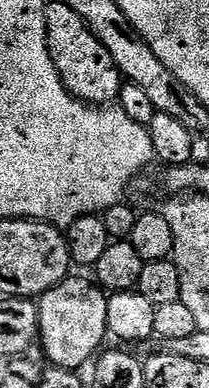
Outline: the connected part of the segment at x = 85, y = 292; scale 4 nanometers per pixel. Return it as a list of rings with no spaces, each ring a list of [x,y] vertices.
[[[68,276],[53,288],[49,288],[49,292],[39,295],[37,299],[39,311],[37,342],[40,347],[43,345],[42,357],[52,366],[78,371],[79,366],[85,365],[87,361],[88,365],[100,353],[104,345],[103,338],[108,337],[108,295],[102,286],[96,284],[90,277],[87,278]]]

